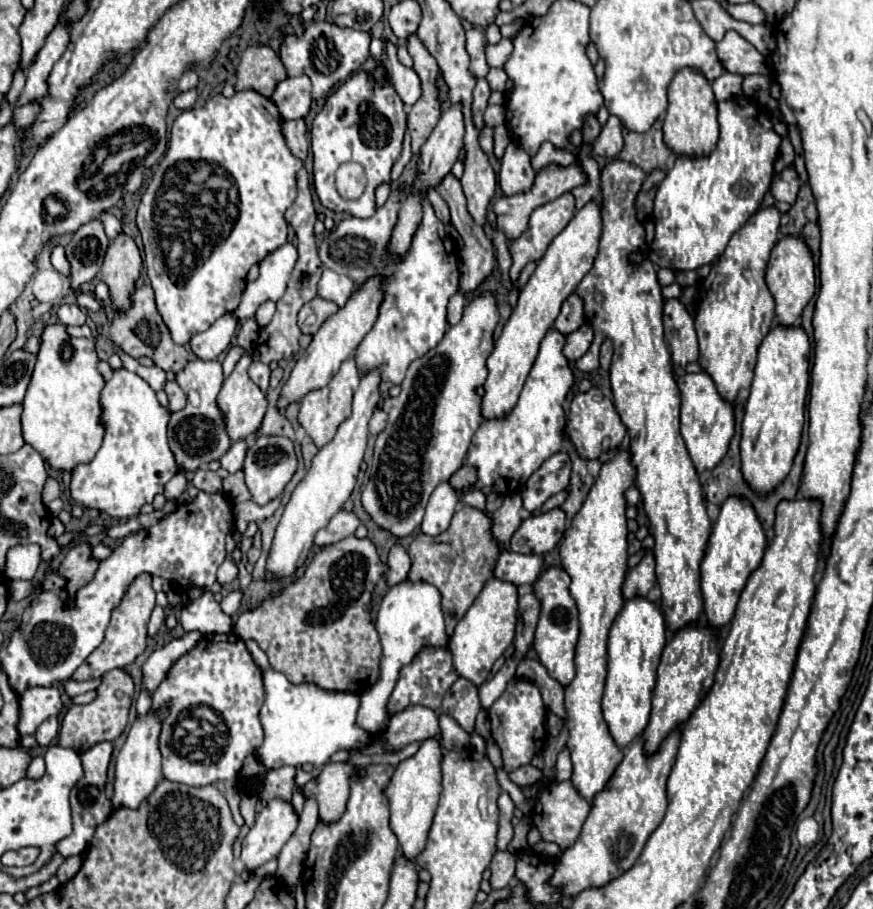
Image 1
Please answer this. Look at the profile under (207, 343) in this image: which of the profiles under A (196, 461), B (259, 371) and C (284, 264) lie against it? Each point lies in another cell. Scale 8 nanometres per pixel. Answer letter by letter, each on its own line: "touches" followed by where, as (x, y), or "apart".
A: touches (204, 359)
B: apart
C: touches (236, 317)

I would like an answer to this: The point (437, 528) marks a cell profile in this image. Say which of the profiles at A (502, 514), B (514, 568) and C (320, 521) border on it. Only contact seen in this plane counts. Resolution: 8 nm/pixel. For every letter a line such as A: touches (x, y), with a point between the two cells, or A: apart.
A: apart
B: apart
C: apart

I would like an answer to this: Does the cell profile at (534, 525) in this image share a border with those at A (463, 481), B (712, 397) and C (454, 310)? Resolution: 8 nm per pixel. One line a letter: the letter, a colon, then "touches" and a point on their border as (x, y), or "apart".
A: apart
B: apart
C: apart

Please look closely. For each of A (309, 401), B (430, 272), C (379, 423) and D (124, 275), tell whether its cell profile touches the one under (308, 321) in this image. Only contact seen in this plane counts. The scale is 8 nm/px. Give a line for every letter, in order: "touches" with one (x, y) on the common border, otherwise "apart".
A: apart
B: touches (329, 300)
C: apart
D: apart

